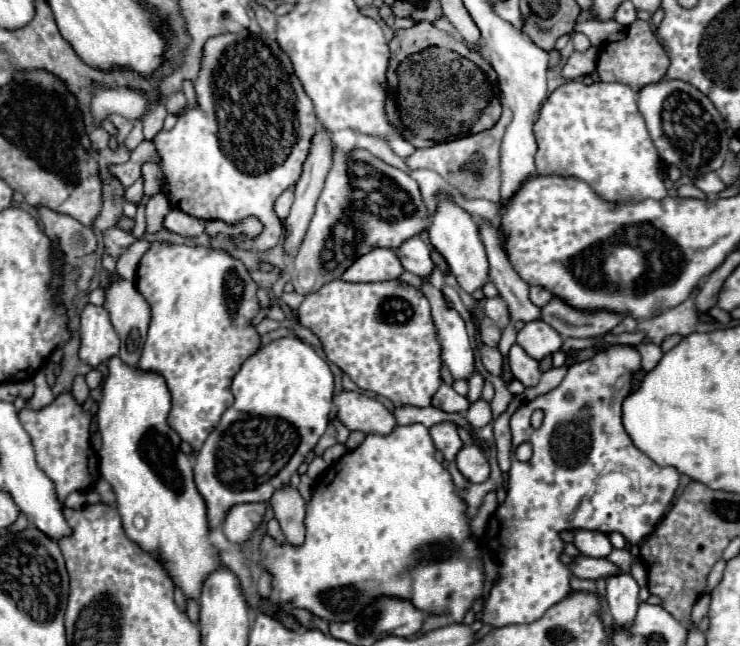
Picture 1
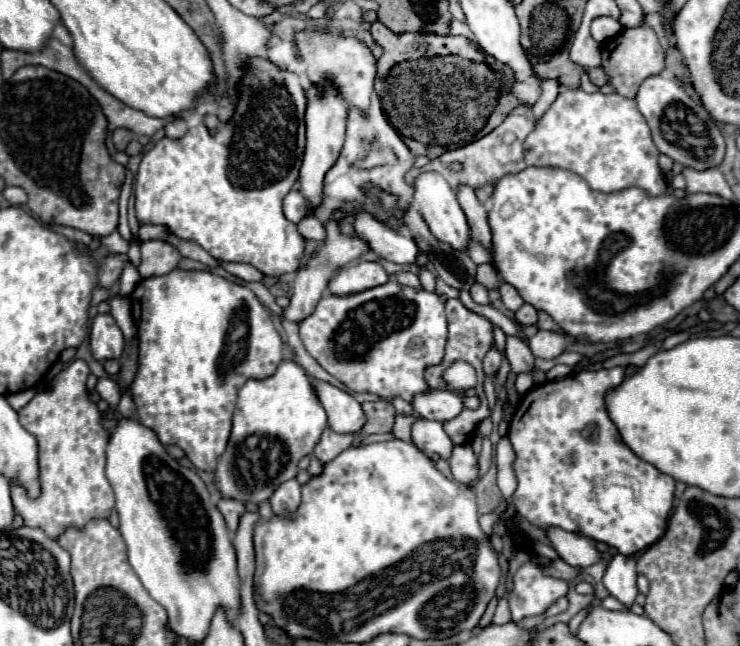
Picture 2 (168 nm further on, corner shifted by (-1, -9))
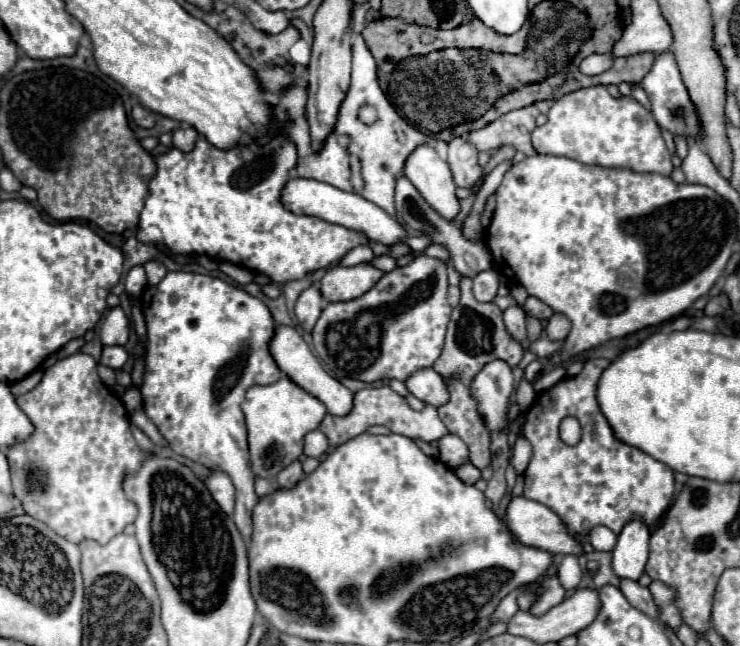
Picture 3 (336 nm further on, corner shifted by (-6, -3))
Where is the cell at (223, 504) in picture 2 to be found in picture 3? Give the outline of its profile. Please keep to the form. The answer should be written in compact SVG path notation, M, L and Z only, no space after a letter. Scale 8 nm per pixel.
M213 471L207 479L205 479L207 487L211 489L211 495L215 497L215 501L219 503L219 507L223 509L223 513L233 515L233 507L235 507L235 487L231 483L231 479L225 473Z

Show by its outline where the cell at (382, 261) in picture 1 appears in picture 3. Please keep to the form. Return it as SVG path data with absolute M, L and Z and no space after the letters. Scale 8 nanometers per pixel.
M369 263L353 267L333 265L319 281L319 289L327 301L349 301L367 293L367 289L371 289L381 277L383 271Z

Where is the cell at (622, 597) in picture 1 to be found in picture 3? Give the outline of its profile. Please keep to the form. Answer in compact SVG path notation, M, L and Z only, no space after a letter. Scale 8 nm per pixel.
M629 521L621 535L617 537L617 545L613 549L613 573L619 579L637 581L645 569L647 553L649 553L649 529L639 521Z

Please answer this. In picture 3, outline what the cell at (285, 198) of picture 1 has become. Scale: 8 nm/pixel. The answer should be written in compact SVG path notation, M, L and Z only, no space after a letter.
M293 177L283 193L281 193L281 201L285 205L285 209L297 213L297 215L311 215L311 217L319 217L327 223L333 225L341 225L347 227L351 231L363 233L371 243L381 243L381 245L395 245L395 243L405 243L409 239L407 229L389 213L385 213L381 207L377 207L375 203L363 199L357 193L347 193L341 191L329 183L321 183L315 179L301 179L301 177Z

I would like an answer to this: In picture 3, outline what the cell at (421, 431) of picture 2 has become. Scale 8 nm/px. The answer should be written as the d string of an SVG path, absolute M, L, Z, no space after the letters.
M383 385L383 387L375 387L375 389L361 389L355 393L355 405L353 405L353 411L347 415L347 417L335 417L335 415L327 415L323 419L323 423L319 425L319 431L323 431L329 439L329 445L337 447L337 445L343 445L347 443L349 439L365 433L371 425L385 425L387 429L391 429L393 433L399 433L399 435L405 435L405 437L411 437L411 439L423 439L427 443L435 443L439 441L441 437L445 437L449 431L447 427L443 425L443 421L439 419L437 415L437 409L425 409L425 411L413 411L405 397L397 395L395 391L391 391L389 385Z

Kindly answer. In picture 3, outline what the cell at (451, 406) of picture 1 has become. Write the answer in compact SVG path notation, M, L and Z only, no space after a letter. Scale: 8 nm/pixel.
M431 367L413 373L405 381L405 385L407 385L409 393L413 393L417 399L421 399L427 405L441 407L449 401L449 391L447 391L443 377L439 373L435 373Z

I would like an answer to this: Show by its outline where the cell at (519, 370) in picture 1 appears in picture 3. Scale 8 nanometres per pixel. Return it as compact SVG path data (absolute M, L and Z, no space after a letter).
M519 305L509 307L503 313L503 317L505 317L505 327L507 327L509 335L515 341L519 341L523 347L527 347L529 341L527 341L527 331L525 331L525 313L523 313L523 309Z

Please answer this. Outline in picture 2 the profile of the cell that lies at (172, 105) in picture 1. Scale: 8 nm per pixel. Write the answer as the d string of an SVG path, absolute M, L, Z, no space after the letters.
M178 117L178 119L170 121L170 123L166 123L164 131L166 131L166 137L168 137L168 139L180 139L180 137L188 131L188 127L186 127L184 119L180 119L180 117Z

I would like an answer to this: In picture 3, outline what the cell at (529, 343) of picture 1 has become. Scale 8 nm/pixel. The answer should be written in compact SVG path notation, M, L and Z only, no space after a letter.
M555 313L547 327L545 327L545 333L551 341L563 341L567 335L569 335L569 329L571 329L571 323L567 321L567 317L563 317L561 313Z

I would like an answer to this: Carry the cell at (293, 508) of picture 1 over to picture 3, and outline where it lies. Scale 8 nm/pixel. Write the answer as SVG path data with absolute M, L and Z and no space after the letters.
M293 461L287 469L283 469L283 473L279 473L277 485L279 485L279 489L291 489L291 487L295 487L301 479L303 479L301 463L299 463L299 461Z

